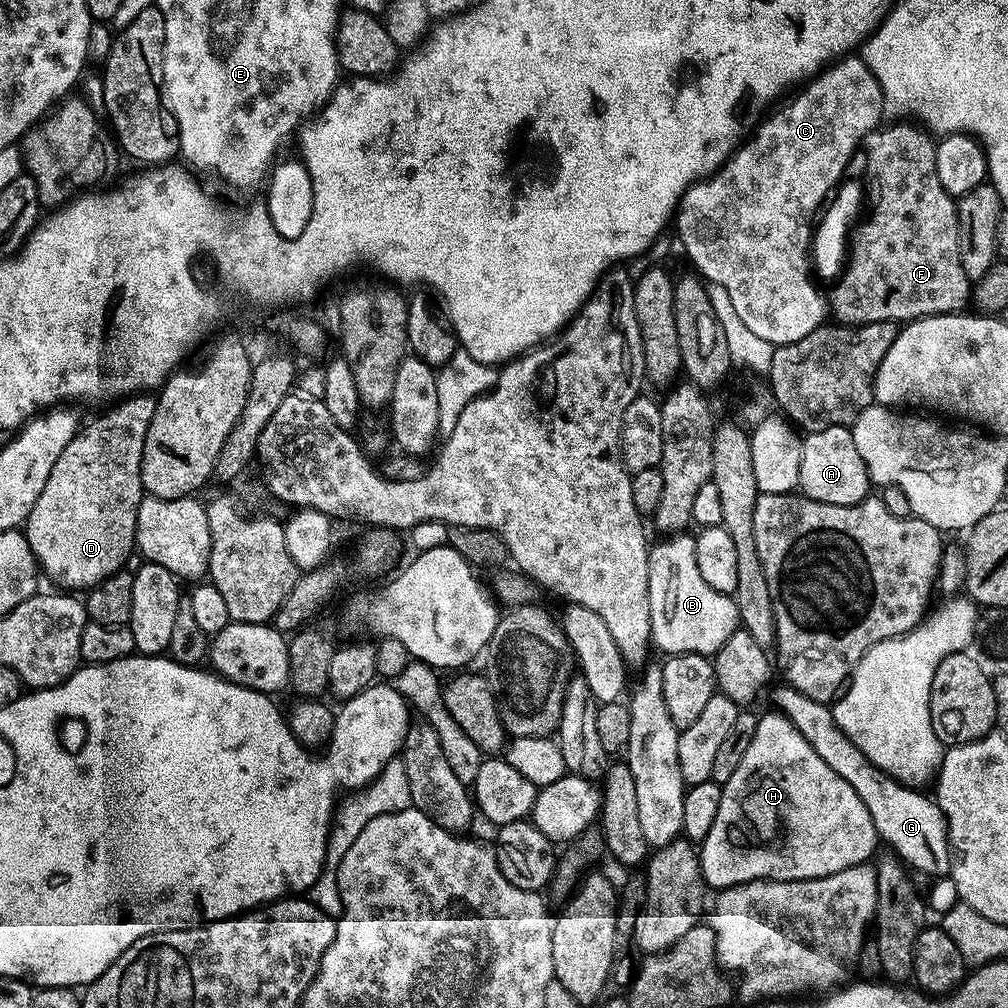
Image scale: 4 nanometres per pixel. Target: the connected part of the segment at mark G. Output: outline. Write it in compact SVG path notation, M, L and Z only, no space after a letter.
M787 686L781 688L773 687L772 700L777 709L795 726L798 734L802 734L802 738L806 738L806 742L810 742L810 746L814 746L816 753L820 758L842 778L846 780L854 788L854 791L862 798L863 805L870 812L870 817L873 818L874 826L877 827L879 839L884 844L888 843L893 848L895 855L909 869L917 868L920 872L925 872L929 878L944 878L952 871L952 846L948 842L948 823L942 814L942 810L936 805L935 799L931 795L923 796L923 791L917 790L912 786L899 784L893 780L891 776L885 775L884 772L879 772L878 769L864 757L862 752L854 746L854 742L850 742L834 721L832 721L832 710L828 704L819 704L814 702L812 698L806 698L804 694L798 690Z

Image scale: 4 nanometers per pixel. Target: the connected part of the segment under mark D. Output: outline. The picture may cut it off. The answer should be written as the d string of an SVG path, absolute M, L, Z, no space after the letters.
M133 394L117 408L112 408L97 424L92 424L89 428L81 427L77 431L76 437L73 438L66 446L66 450L62 450L62 454L58 454L58 462L54 462L54 470L50 470L50 478L46 478L46 486L42 486L42 494L38 494L38 502L34 502L34 506L30 510L27 520L22 525L24 537L28 539L30 550L34 554L39 571L44 572L53 580L53 585L59 586L64 590L87 590L96 584L100 584L108 576L121 571L125 567L124 564L128 560L128 555L133 555L136 547L136 523L138 522L138 506L144 499L146 493L142 486L142 446L146 442L146 430L150 418L154 418L154 410L156 409L156 400L148 397L148 394Z

